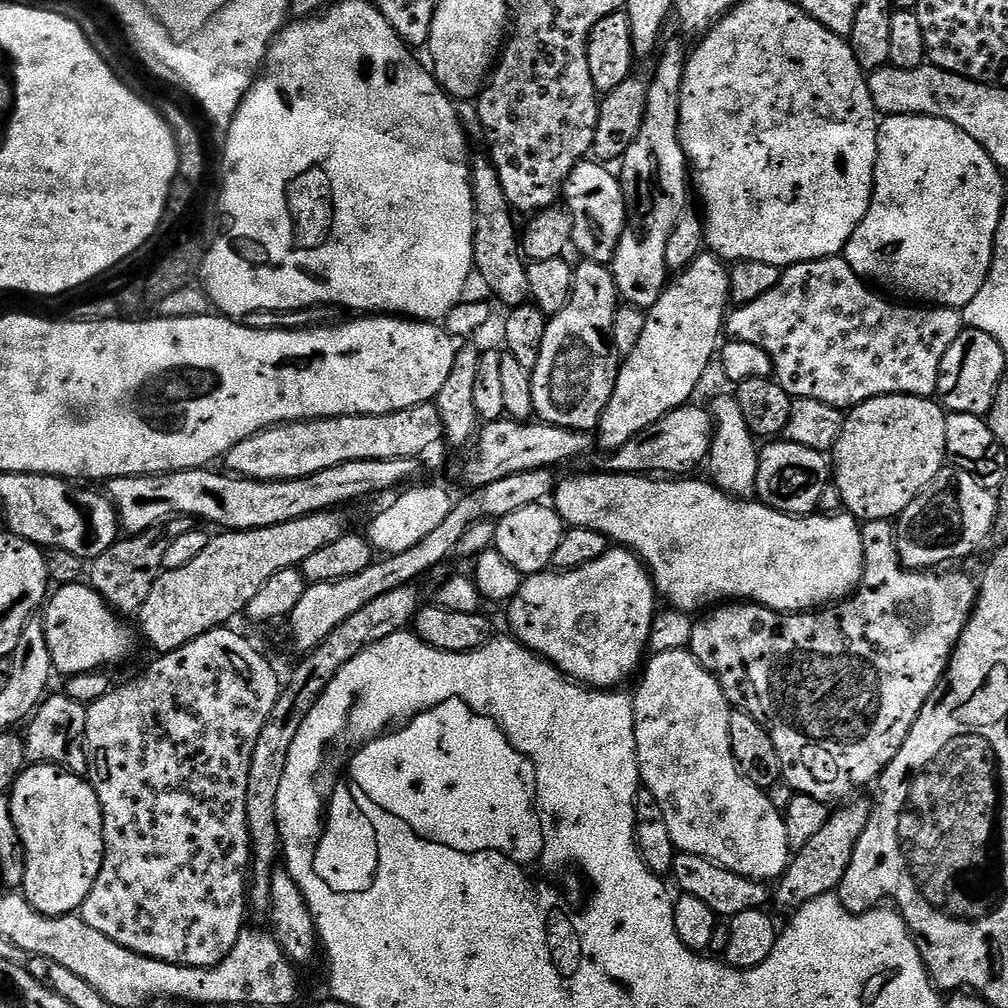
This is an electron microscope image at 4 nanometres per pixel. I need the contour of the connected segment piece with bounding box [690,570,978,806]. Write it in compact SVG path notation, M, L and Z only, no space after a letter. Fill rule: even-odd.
M904 570L891 576L888 572L865 571L864 579L855 593L831 606L806 612L775 612L762 604L751 602L728 602L716 606L707 614L701 615L692 625L692 642L690 651L703 668L720 684L724 697L728 699L733 709L750 714L754 722L758 722L770 734L770 742L774 742L774 750L778 750L780 759L780 774L783 780L792 787L793 793L809 796L819 800L825 806L836 806L847 801L853 795L855 788L864 788L868 783L879 781L884 768L902 750L902 742L906 742L906 734L914 726L922 706L934 694L940 685L941 678L948 671L948 663L952 660L952 652L960 641L960 635L972 610L976 606L978 584L964 572L944 572L939 576L936 570ZM919 604L925 604L928 609L921 614L920 620L924 629L919 632L912 625L912 620L906 613Z

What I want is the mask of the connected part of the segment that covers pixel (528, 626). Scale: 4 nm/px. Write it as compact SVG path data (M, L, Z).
M612 546L609 547L606 554L602 554L602 558L594 558L594 562L586 562L586 566L578 566L567 570L549 570L521 579L518 594L507 605L506 611L508 611L508 624L512 627L510 629L511 635L519 640L525 648L530 649L538 656L544 657L548 663L554 664L556 669L564 673L567 679L581 686L597 690L612 690L617 686L623 685L620 684L623 680L630 679L632 675L635 677L645 663L646 655L644 656L644 651L646 653L649 651L652 639L652 624L656 621L658 615L656 600L658 601L656 584L652 580L652 573L645 568L644 561L635 552L623 546Z

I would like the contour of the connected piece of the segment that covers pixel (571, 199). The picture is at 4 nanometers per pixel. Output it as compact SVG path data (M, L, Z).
M585 158L573 166L564 179L562 204L574 218L572 242L575 251L580 251L584 260L608 266L618 250L624 223L628 221L628 211L619 179L604 168L607 167L603 163L592 158Z

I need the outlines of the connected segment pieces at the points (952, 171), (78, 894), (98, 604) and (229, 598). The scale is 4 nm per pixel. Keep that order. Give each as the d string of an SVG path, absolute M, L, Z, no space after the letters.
M884 116L878 124L878 154L872 179L872 201L858 230L854 230L854 234L850 234L850 242L846 242L842 253L844 262L849 264L865 281L871 282L873 285L881 284L885 288L885 290L883 289L885 293L895 294L905 301L919 302L924 306L963 310L970 302L974 302L974 294L978 294L978 290L982 290L982 286L990 274L994 242L998 234L1000 219L1006 210L1004 180L1000 176L1003 176L1001 169L996 167L990 154L986 154L986 150L982 150L982 146L978 146L978 142L974 142L974 138L970 138L970 134L958 130L958 126L954 126L954 122L946 122L942 118L930 118L929 116Z
M28 764L20 773L19 778L13 782L10 789L10 799L14 826L18 826L18 834L22 838L24 846L22 895L28 899L35 912L40 912L44 916L70 916L79 913L80 907L86 902L86 894L90 894L90 890L102 870L102 862L104 861L104 819L102 818L102 806L98 802L98 794L83 775L69 772L66 768L59 768L56 764Z
M84 582L59 585L51 593L42 619L52 667L57 673L65 672L68 678L79 676L82 672L107 669L107 664L126 659L132 648L132 636L120 621L123 619L96 593L95 588Z
M329 510L315 512L306 518L294 518L294 522L282 522L278 526L265 528L251 528L245 532L221 531L221 536L213 535L209 539L206 550L198 554L186 566L178 566L178 570L164 570L156 577L154 586L150 590L150 598L140 607L140 632L148 639L148 644L153 648L153 653L163 654L173 652L186 642L198 638L202 634L212 632L216 628L223 628L236 615L247 613L254 594L262 590L262 585L278 570L286 570L302 566L306 558L311 558L322 546L331 546L338 542L338 538L349 535L348 516L344 510Z

